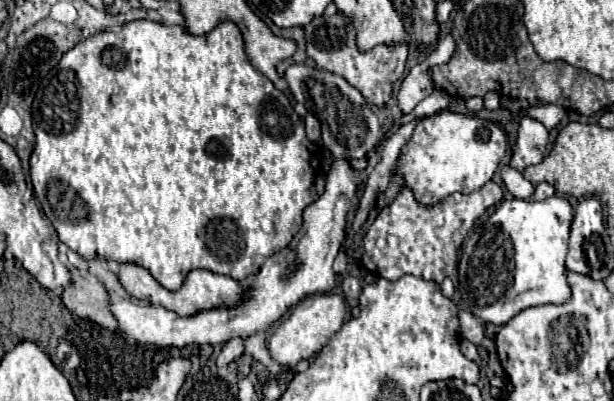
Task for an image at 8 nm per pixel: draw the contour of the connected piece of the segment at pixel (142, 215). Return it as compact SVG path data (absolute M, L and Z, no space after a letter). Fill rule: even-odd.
M134 20L124 24L122 30L100 32L86 38L68 50L60 64L42 80L32 104L32 124L36 135L30 156L30 178L35 197L41 203L45 199L50 202L56 222L52 226L56 228L58 238L86 260L106 258L120 264L138 264L146 268L166 290L178 290L186 274L194 268L204 268L216 274L232 276L236 280L246 280L248 276L256 274L268 256L290 244L302 226L304 208L318 198L314 188L314 174L320 164L318 146L314 148L314 144L306 138L304 120L294 112L290 100L250 64L244 52L244 38L234 22L220 22L212 32L194 36L184 26L164 26L152 20ZM198 234L212 234L212 248L218 248L218 256L206 248Z

